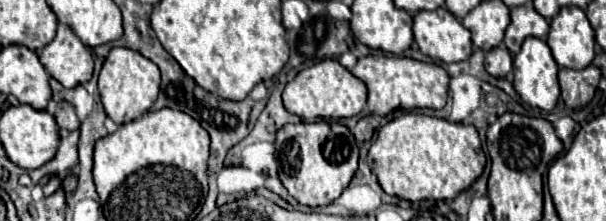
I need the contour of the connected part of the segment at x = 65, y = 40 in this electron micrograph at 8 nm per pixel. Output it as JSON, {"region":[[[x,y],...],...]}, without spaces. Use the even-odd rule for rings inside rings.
{"region":[[[62,23],[58,25],[56,37],[38,53],[38,57],[46,71],[66,89],[88,83],[94,71],[90,51],[80,43],[76,33]]]}

